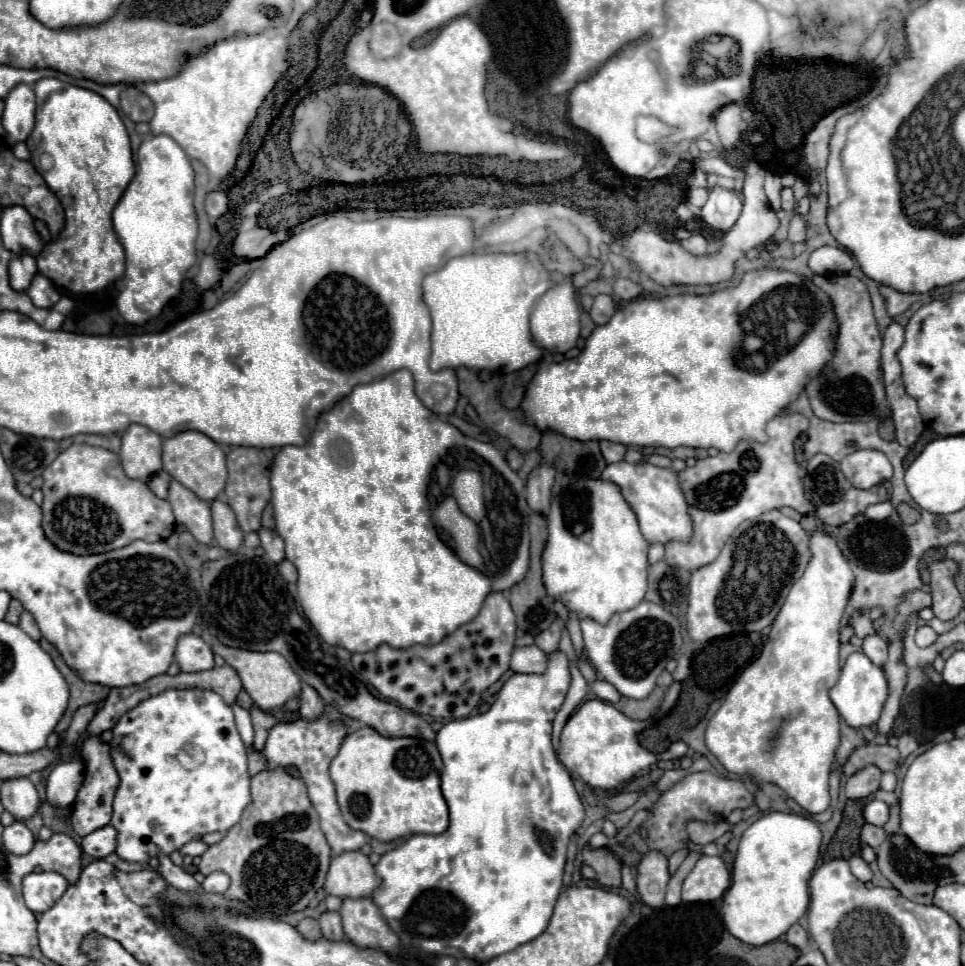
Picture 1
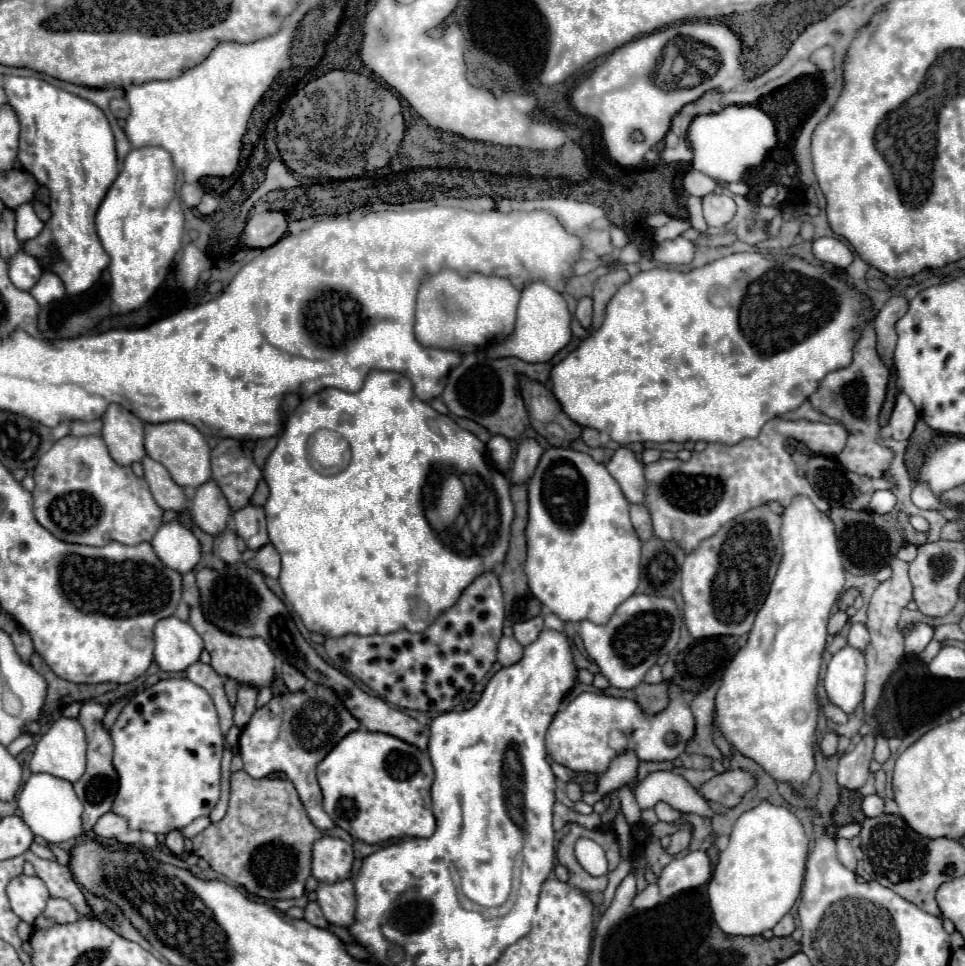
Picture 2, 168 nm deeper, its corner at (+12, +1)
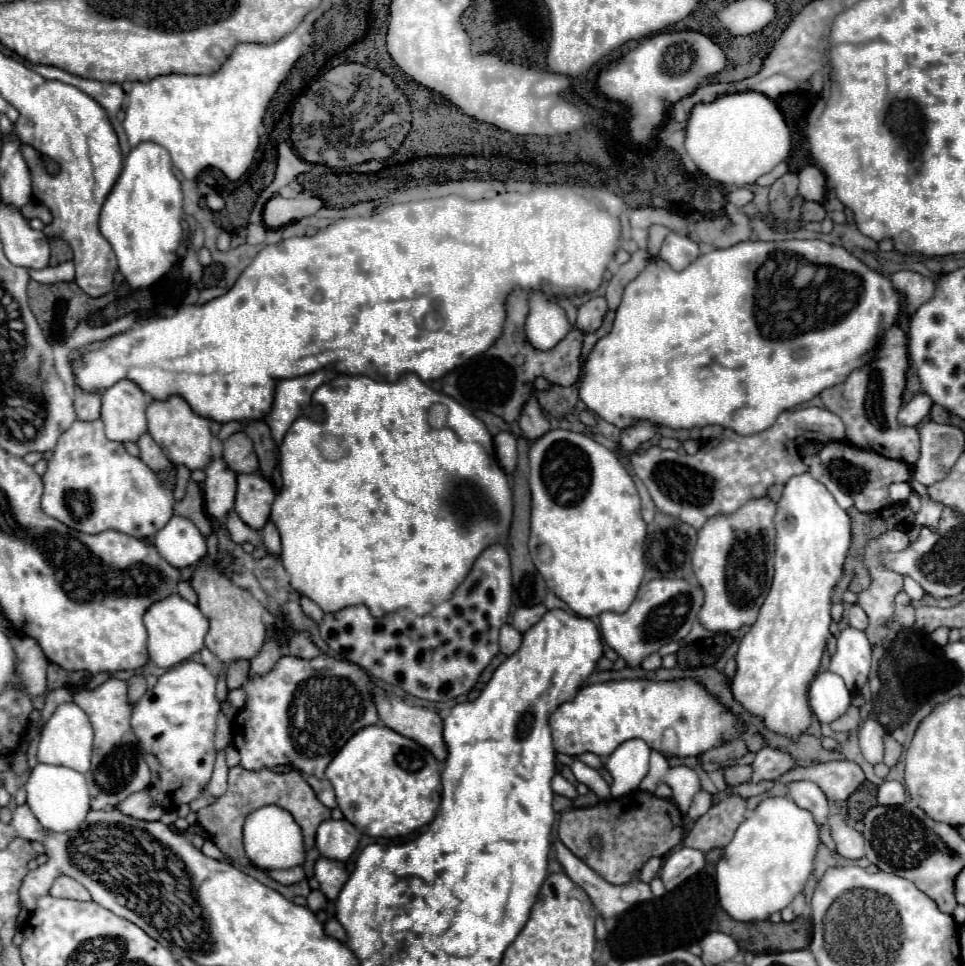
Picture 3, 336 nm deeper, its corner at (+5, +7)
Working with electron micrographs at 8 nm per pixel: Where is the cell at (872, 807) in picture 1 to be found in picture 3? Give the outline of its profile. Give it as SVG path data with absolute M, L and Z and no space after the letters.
M883 781L877 791L879 805L901 805L905 801L905 789L897 781Z

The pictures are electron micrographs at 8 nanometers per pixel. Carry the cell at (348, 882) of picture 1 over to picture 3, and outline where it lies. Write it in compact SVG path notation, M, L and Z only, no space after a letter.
M323 821L317 829L317 849L321 857L335 859L335 861L347 861L359 843L359 831L347 821Z

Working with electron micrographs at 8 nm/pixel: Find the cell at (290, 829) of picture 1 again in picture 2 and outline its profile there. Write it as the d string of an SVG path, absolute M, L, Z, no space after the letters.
M236 771L230 777L230 803L226 815L218 823L210 823L200 835L192 837L194 853L208 861L208 865L242 885L248 893L262 899L296 899L304 895L304 883L310 875L312 845L322 837L322 831L308 819L306 809L286 779L252 779L244 771Z

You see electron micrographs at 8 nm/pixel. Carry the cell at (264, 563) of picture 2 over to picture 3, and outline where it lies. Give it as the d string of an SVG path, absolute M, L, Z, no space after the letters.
M269 521L261 533L263 533L263 543L265 543L267 553L273 557L279 557L281 555L281 539L279 539L275 525L271 525L271 521Z

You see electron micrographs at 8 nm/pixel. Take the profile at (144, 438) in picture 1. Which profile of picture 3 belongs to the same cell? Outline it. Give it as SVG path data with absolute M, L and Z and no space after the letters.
M117 381L111 389L105 389L101 393L101 421L105 423L105 435L111 441L117 443L137 443L147 433L147 419L145 411L151 403L151 397L147 397L133 381Z

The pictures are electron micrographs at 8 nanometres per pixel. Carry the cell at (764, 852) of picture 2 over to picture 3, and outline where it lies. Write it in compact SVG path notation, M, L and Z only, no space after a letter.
M787 797L763 799L751 811L751 815L739 825L733 841L725 847L725 853L717 863L717 895L725 913L735 921L751 923L751 921L767 921L773 913L783 911L795 899L795 895L803 891L803 885L813 871L817 845L819 835L811 813L797 807Z

